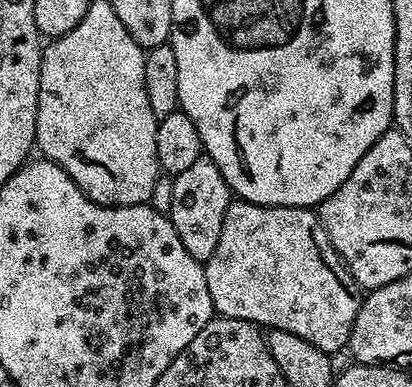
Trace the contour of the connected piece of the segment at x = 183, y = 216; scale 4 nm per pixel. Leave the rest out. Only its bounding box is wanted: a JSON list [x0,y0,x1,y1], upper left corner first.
[168,155,231,262]

